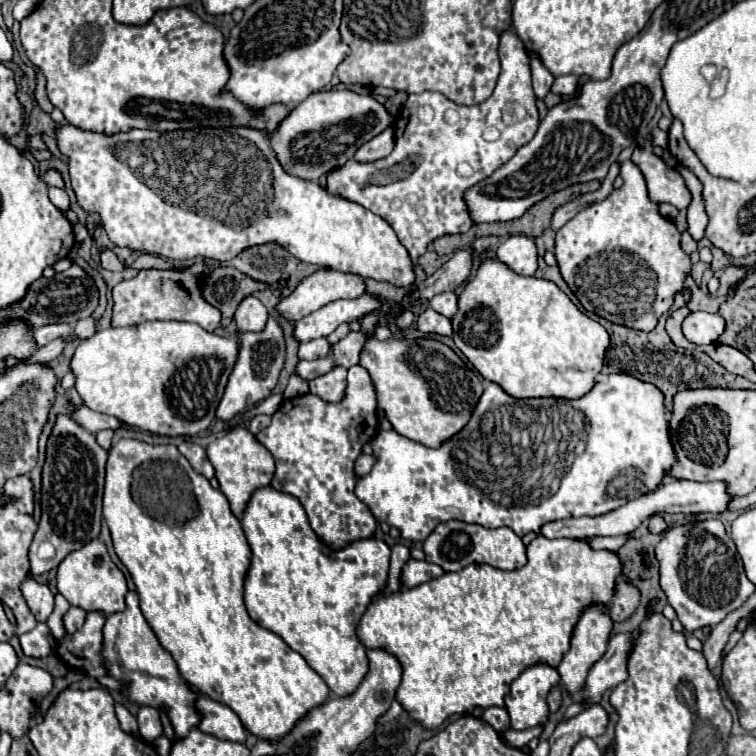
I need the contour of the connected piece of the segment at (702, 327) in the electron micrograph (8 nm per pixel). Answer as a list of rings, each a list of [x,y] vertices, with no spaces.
[[[689,312],[683,320],[683,334],[693,344],[713,344],[723,334],[725,324],[719,314]]]

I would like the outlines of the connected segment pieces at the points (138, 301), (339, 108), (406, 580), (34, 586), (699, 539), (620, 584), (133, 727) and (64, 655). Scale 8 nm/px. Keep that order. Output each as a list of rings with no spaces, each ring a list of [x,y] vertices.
[[[195,262],[181,270],[139,270],[135,278],[123,280],[113,288],[111,326],[135,326],[145,320],[185,320],[199,324],[207,332],[213,332],[221,326],[221,312],[201,294],[201,276],[207,278],[211,272],[213,268],[207,262]]]
[[[347,88],[315,92],[293,108],[291,116],[279,124],[279,132],[269,136],[269,142],[277,152],[281,166],[289,174],[303,180],[319,180],[327,172],[343,166],[349,158],[353,158],[359,146],[391,124],[393,116],[369,94],[361,96]]]
[[[409,560],[405,566],[403,566],[403,574],[401,574],[401,582],[403,582],[403,588],[415,588],[423,582],[429,582],[433,578],[439,578],[443,576],[445,570],[437,564],[431,564],[431,562],[425,562],[425,560]]]
[[[27,578],[21,584],[21,592],[23,592],[23,598],[27,600],[31,612],[35,614],[35,618],[39,622],[47,622],[47,618],[53,612],[55,594],[45,584],[37,584],[33,578]]]
[[[713,518],[671,528],[657,544],[655,556],[661,562],[661,588],[687,632],[715,626],[755,592],[755,586],[747,580],[735,544],[725,534],[721,520]]]
[[[619,578],[617,580],[617,590],[613,596],[613,608],[611,608],[611,620],[613,622],[625,622],[633,616],[633,612],[639,606],[639,590],[627,580]]]
[[[115,704],[115,712],[117,712],[117,718],[119,718],[119,724],[121,724],[121,728],[125,730],[125,732],[131,732],[131,734],[135,734],[135,736],[139,736],[139,730],[137,730],[137,720],[135,720],[135,716],[123,706],[123,704]]]
[[[95,610],[89,612],[83,628],[77,630],[75,634],[65,636],[65,640],[59,644],[55,654],[63,662],[69,658],[69,662],[73,664],[71,668],[79,668],[89,676],[101,678],[109,674],[103,656],[103,646],[105,646],[103,624],[105,624],[103,612],[95,612]]]

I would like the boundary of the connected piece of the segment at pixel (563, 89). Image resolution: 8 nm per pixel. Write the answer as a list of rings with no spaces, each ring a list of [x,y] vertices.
[[[559,76],[555,78],[551,92],[559,96],[573,96],[577,92],[577,76]]]

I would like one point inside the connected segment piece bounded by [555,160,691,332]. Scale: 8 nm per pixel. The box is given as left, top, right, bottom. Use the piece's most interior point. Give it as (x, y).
(634, 295)

